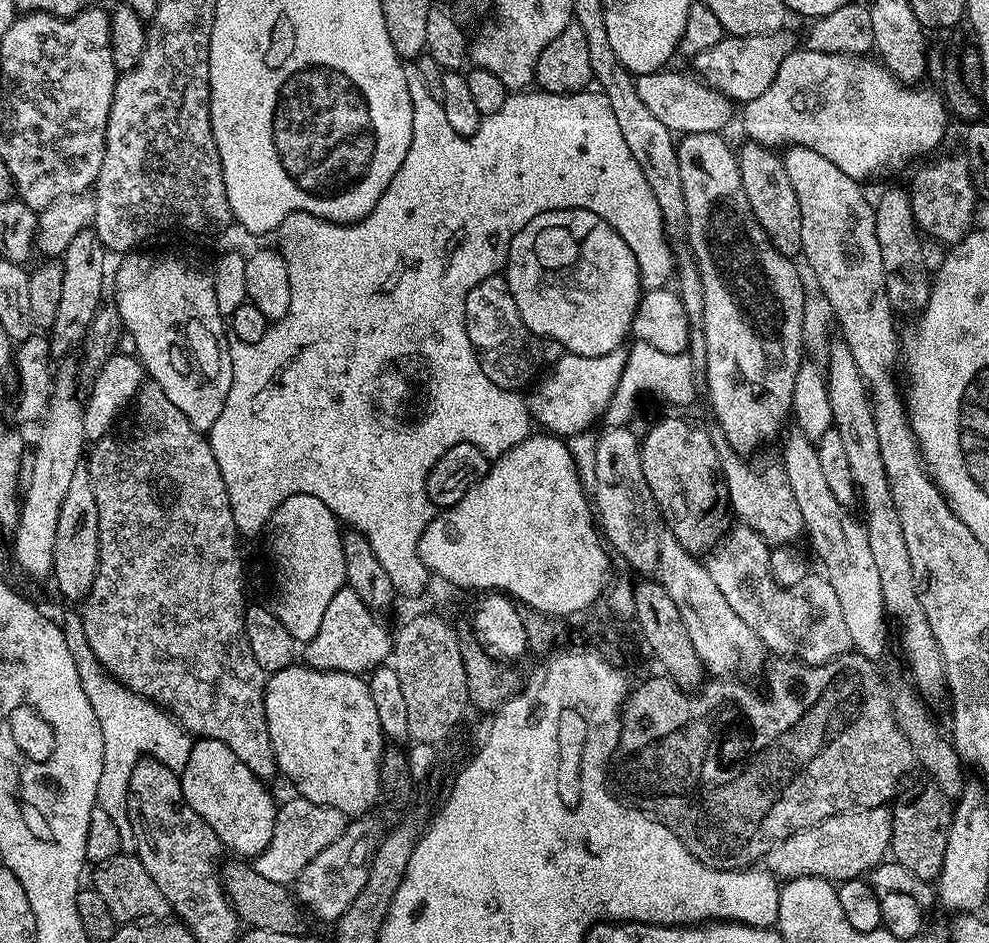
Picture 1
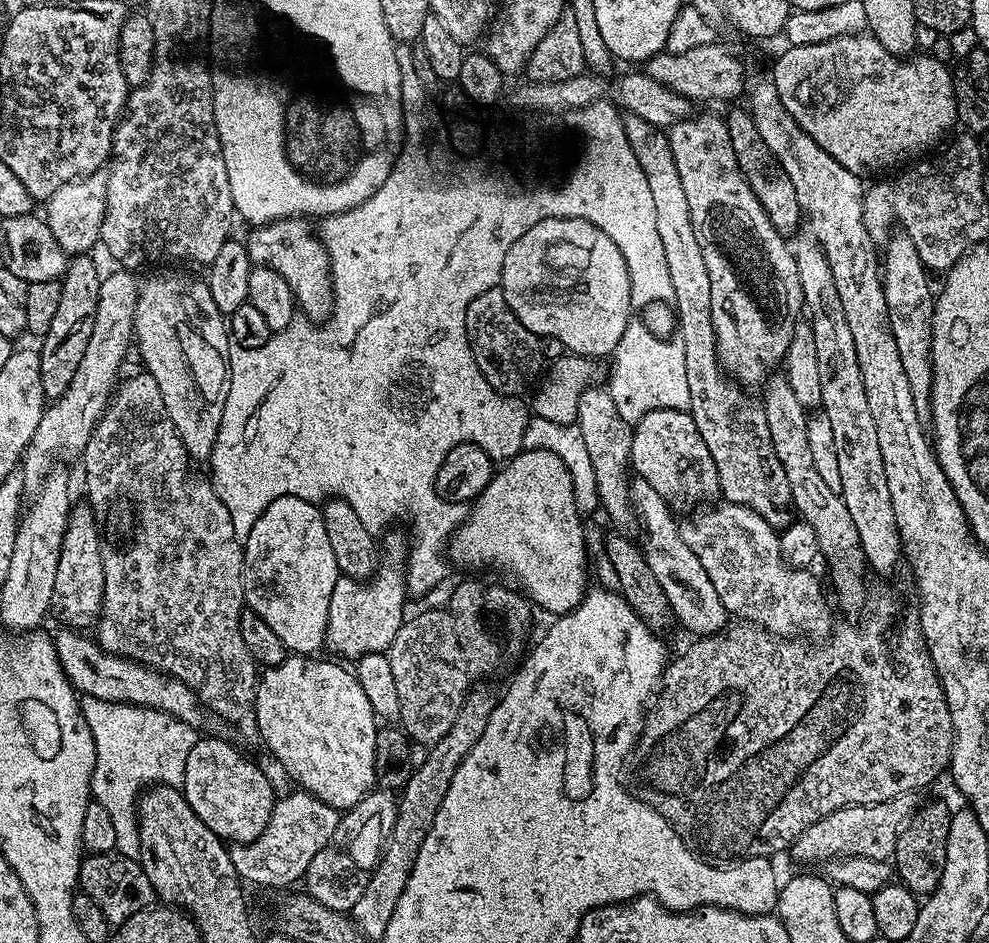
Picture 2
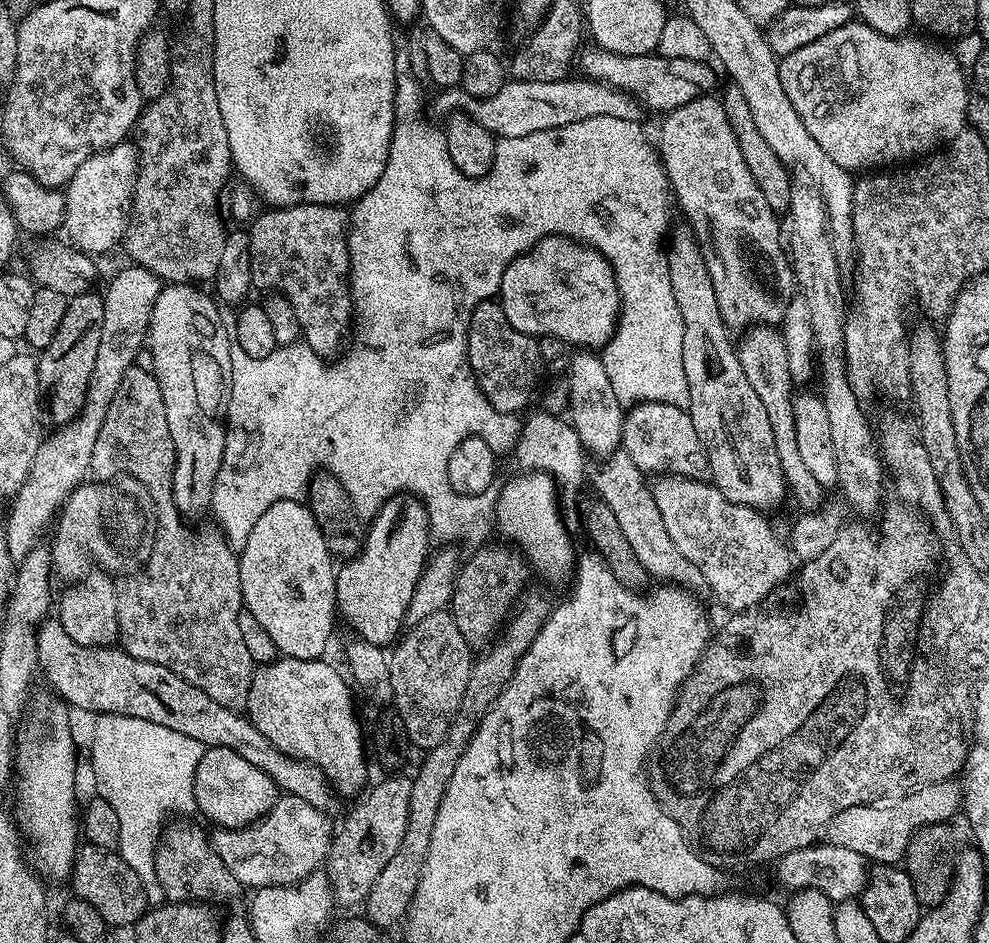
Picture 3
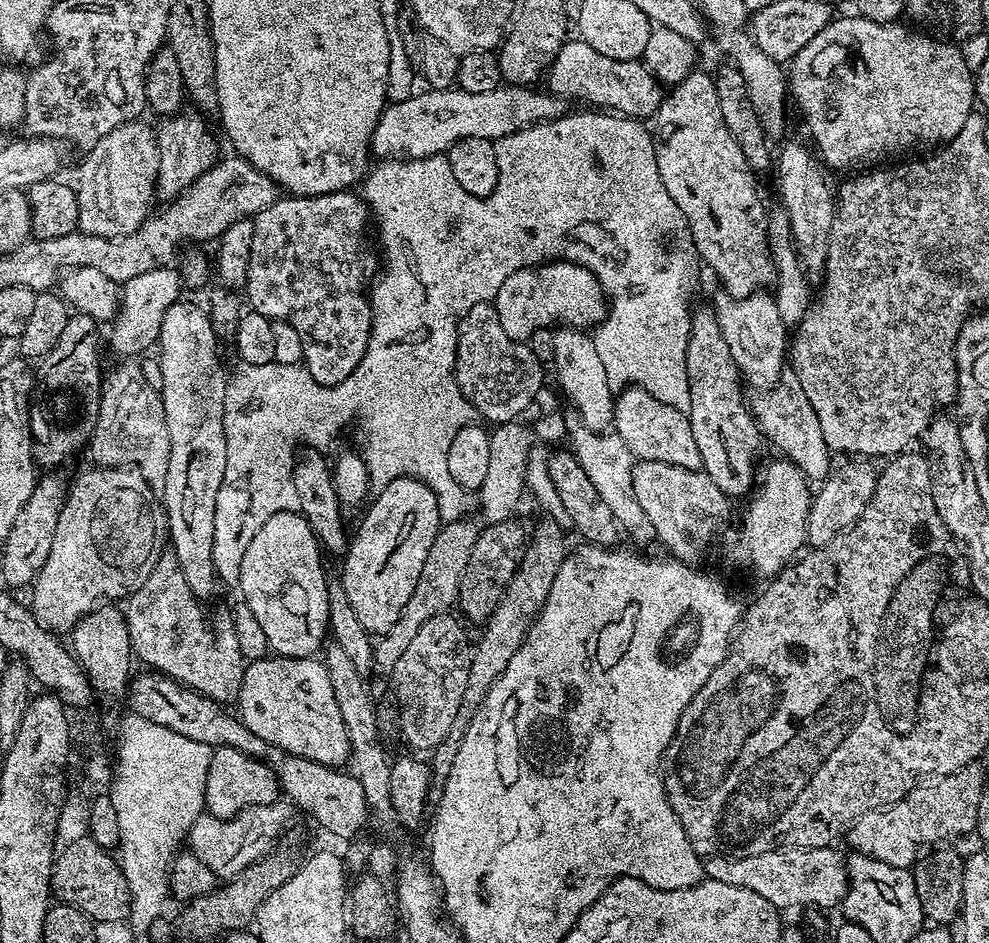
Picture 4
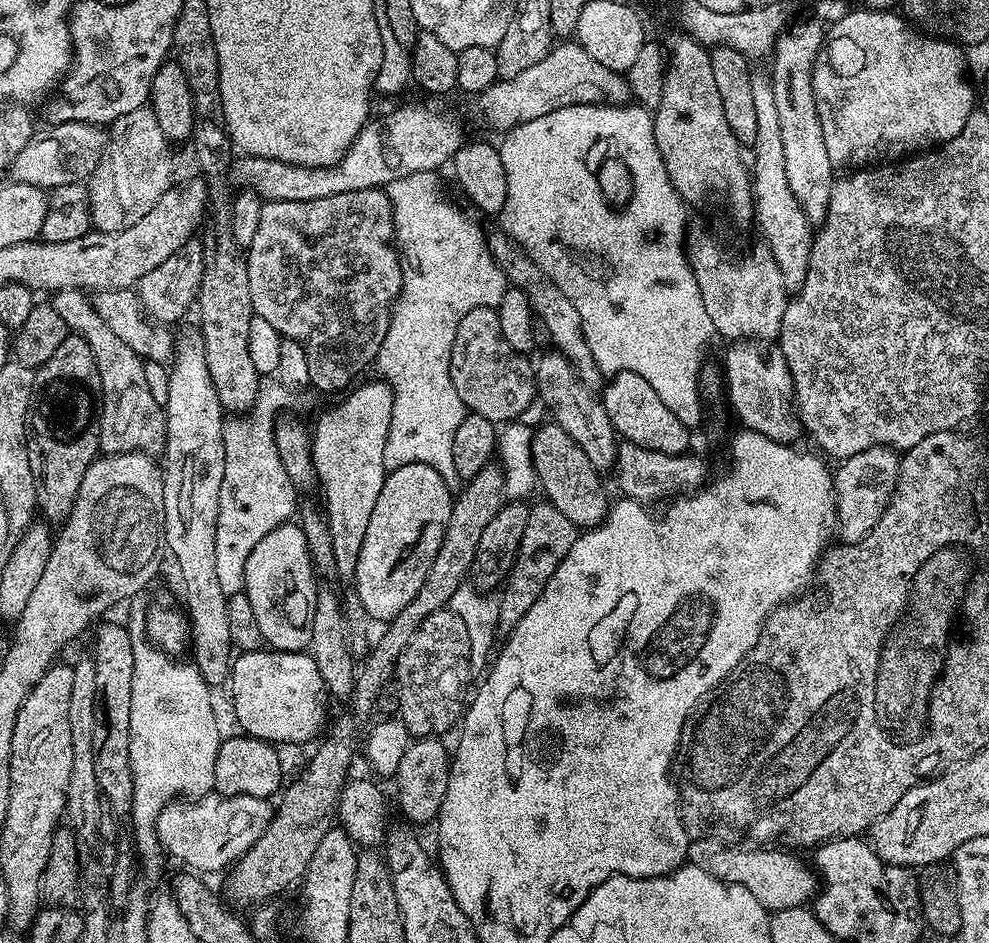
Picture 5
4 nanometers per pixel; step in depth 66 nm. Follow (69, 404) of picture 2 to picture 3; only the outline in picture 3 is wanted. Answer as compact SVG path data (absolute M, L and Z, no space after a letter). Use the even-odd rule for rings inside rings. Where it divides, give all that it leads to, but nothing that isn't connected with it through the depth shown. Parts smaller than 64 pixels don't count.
M127 267L102 292L102 339L98 342L98 356L94 358L94 372L90 374L82 410L69 424L59 425L52 430L56 432L49 436L47 433L41 439L34 454L34 462L30 466L30 474L7 509L8 525L2 528L2 535L6 538L6 546L13 562L25 560L34 551L41 543L40 535L47 528L49 531L69 494L85 483L92 466L94 442L98 442L98 430L102 430L102 422L106 422L106 410L110 410L110 402L126 370L133 367L136 352L145 347L150 314L160 293L162 281L159 276L153 276L150 270Z

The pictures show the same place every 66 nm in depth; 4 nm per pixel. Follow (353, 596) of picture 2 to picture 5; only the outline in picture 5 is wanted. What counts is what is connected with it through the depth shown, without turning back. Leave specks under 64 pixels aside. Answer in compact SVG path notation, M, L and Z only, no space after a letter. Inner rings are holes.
M411 464L410 466L398 466L391 469L385 475L382 482L382 491L378 494L378 502L374 502L374 510L370 513L370 523L366 526L366 538L362 538L362 550L358 550L358 566L354 577L354 595L360 600L360 606L363 615L373 616L376 620L387 622L393 620L398 614L402 614L402 610L406 610L406 606L410 602L414 602L414 598L418 594L418 590L422 590L422 582L426 582L426 574L430 574L430 566L434 566L434 558L438 558L438 546L442 546L442 538L446 534L446 526L450 522L450 514L452 513L452 505L454 503L454 492L442 476L438 474L438 470L434 470L425 464Z

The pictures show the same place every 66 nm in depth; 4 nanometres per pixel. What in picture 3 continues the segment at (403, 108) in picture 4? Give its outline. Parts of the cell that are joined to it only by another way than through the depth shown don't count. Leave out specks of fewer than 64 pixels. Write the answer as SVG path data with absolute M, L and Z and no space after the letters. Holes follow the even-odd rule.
M565 78L554 82L526 82L509 79L498 90L498 94L490 94L490 98L474 98L459 87L450 88L439 93L436 108L443 114L462 111L472 116L484 129L499 138L522 138L522 134L530 134L538 130L554 130L562 126L570 126L570 122L582 122L586 118L605 116L606 118L622 118L623 120L641 119L642 105L628 92L621 88L611 88L608 84L599 84L597 80L587 78Z

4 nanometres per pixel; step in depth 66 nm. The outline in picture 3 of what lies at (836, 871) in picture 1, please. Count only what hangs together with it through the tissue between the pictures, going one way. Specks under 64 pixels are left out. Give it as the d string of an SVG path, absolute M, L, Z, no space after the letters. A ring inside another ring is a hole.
M955 779L921 784L891 802L850 806L850 810L842 810L828 823L826 840L862 854L873 865L896 866L903 861L908 844L918 829L951 821L951 816L959 813L961 808L962 788Z

